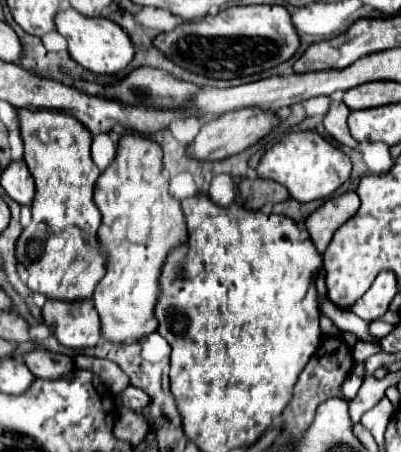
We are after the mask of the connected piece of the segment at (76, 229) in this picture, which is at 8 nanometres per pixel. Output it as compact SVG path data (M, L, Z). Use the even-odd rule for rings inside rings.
M19 110L19 124L25 144L23 158L37 188L31 204L33 220L17 240L17 262L29 272L31 292L63 302L89 300L105 270L97 242L101 214L93 202L93 186L101 172L91 160L91 132L69 114L51 110L39 114Z

